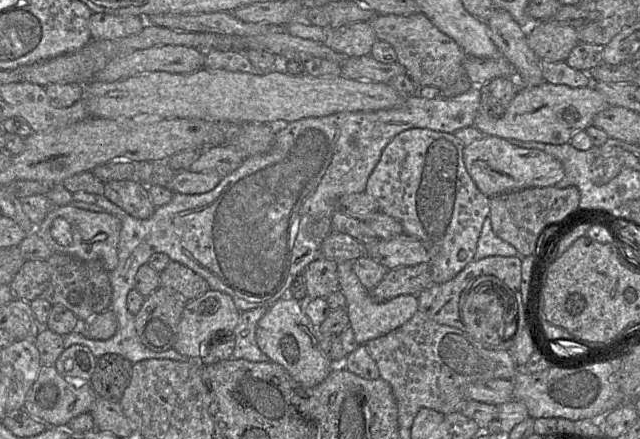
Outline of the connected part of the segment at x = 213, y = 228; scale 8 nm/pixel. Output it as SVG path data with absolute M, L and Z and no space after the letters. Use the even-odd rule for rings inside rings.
M473 86L467 92L454 97L437 96L426 99L419 95L404 96L403 104L388 112L400 113L391 118L369 120L368 112L339 112L323 117L303 118L283 124L276 132L272 148L264 153L249 157L232 173L222 176L218 185L202 194L173 193L170 203L157 207L148 219L136 219L109 201L103 195L87 192L71 194L62 184L55 185L48 193L53 207L72 204L76 208L92 212L107 212L117 217L122 224L117 247L118 265L109 273L112 286L111 310L118 319L116 333L107 340L93 340L73 331L64 337L63 345L87 346L98 358L107 353L119 354L133 364L145 359L170 359L188 361L188 357L179 354L173 348L154 352L145 347L135 330L134 315L126 305L127 294L134 287L134 279L140 266L148 263L154 253L164 253L171 261L178 262L200 275L214 291L231 296L236 308L240 311L239 322L233 330L235 347L233 359L246 359L253 362L268 362L270 359L258 347L255 339L256 327L268 307L277 300L288 296L293 280L312 261L321 257L321 244L332 232L331 218L337 210L337 201L343 195L365 192L367 180L378 164L384 148L399 133L422 128L440 132L455 131L472 126L480 107L481 93L479 86Z

